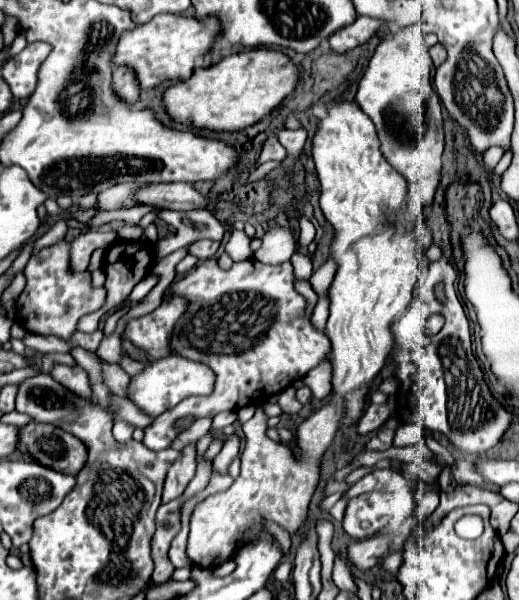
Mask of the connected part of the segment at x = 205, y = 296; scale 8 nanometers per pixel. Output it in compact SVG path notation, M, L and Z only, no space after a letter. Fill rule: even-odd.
M250 257L246 261L234 263L228 271L222 271L216 259L206 259L196 269L192 269L182 279L178 279L172 287L168 287L164 293L166 299L176 295L188 299L188 307L170 333L170 349L174 355L180 355L184 359L198 361L210 367L216 375L216 381L214 381L214 391L210 395L188 397L188 401L182 401L180 405L176 405L162 417L156 417L146 427L144 445L152 451L168 449L172 445L172 441L180 435L180 429L176 427L178 419L214 417L220 411L238 411L240 407L246 407L252 403L256 405L260 403L260 395L264 397L278 395L288 385L302 379L310 369L322 363L326 353L330 351L328 337L322 331L318 331L312 325L310 317L306 315L306 299L300 293L296 293L296 289L292 287L290 261L280 265L264 265L256 261L254 257Z

